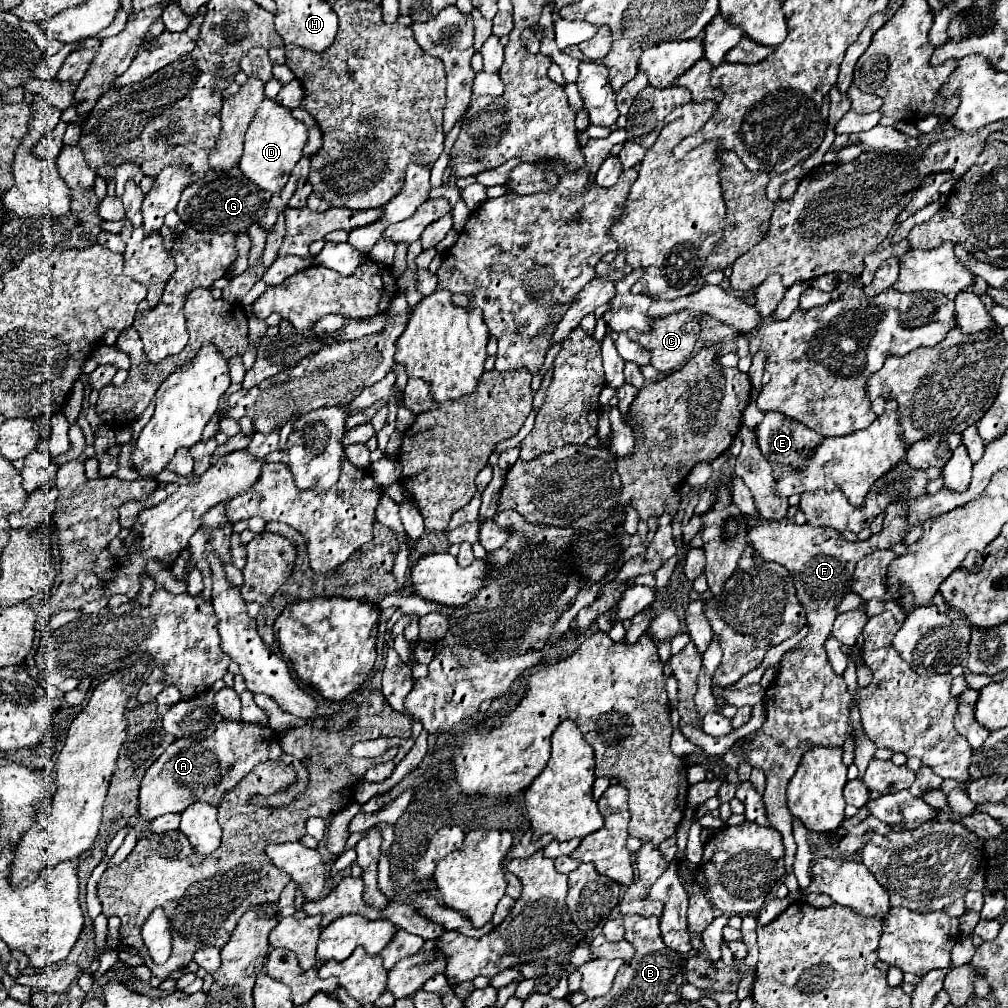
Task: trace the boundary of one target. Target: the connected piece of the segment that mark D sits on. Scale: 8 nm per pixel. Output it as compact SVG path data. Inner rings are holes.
M265 98L245 134L245 148L239 160L239 170L261 190L275 194L285 186L289 172L303 156L305 142L307 142L307 126L295 120L289 114L289 110L283 108L281 104Z

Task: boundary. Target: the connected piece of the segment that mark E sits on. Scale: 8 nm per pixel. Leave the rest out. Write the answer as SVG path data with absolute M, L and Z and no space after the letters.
M767 412L763 422L755 426L757 446L771 464L799 466L807 454L821 442L821 434L785 418L777 412Z

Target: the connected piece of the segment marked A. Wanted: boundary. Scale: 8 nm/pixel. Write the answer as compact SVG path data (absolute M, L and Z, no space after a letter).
M221 720L213 734L203 738L203 740L189 740L181 738L175 740L167 750L147 768L143 780L141 780L141 790L139 790L139 810L145 820L159 818L167 812L183 812L189 804L193 802L207 802L211 806L217 806L223 798L223 794L233 788L243 774L251 770L251 764L259 764L265 760L279 760L287 762L297 770L297 782L289 786L289 790L283 790L281 794L275 794L275 804L287 804L297 794L301 794L307 786L307 772L305 766L293 758L287 756L281 746L279 746L279 736L273 728L269 726L259 726L259 724L249 724L249 722L231 722L231 720Z

